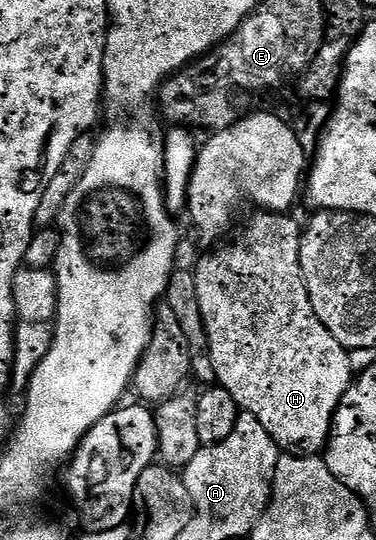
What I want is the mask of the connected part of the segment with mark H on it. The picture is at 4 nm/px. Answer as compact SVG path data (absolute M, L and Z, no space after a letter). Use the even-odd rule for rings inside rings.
M260 210L247 223L247 228L239 235L239 241L221 251L215 251L207 255L195 267L195 299L199 302L199 315L203 318L203 327L207 330L207 351L211 354L211 367L215 370L218 386L229 389L233 393L233 399L243 411L253 413L261 425L273 437L273 441L284 452L302 453L304 455L319 455L326 448L327 436L331 434L331 422L335 419L335 410L339 407L340 401L352 385L353 372L351 370L351 356L347 348L342 347L321 325L317 313L313 313L313 301L309 301L309 289L305 285L305 277L301 269L301 241L303 232L300 224L295 224L290 214L278 211Z

